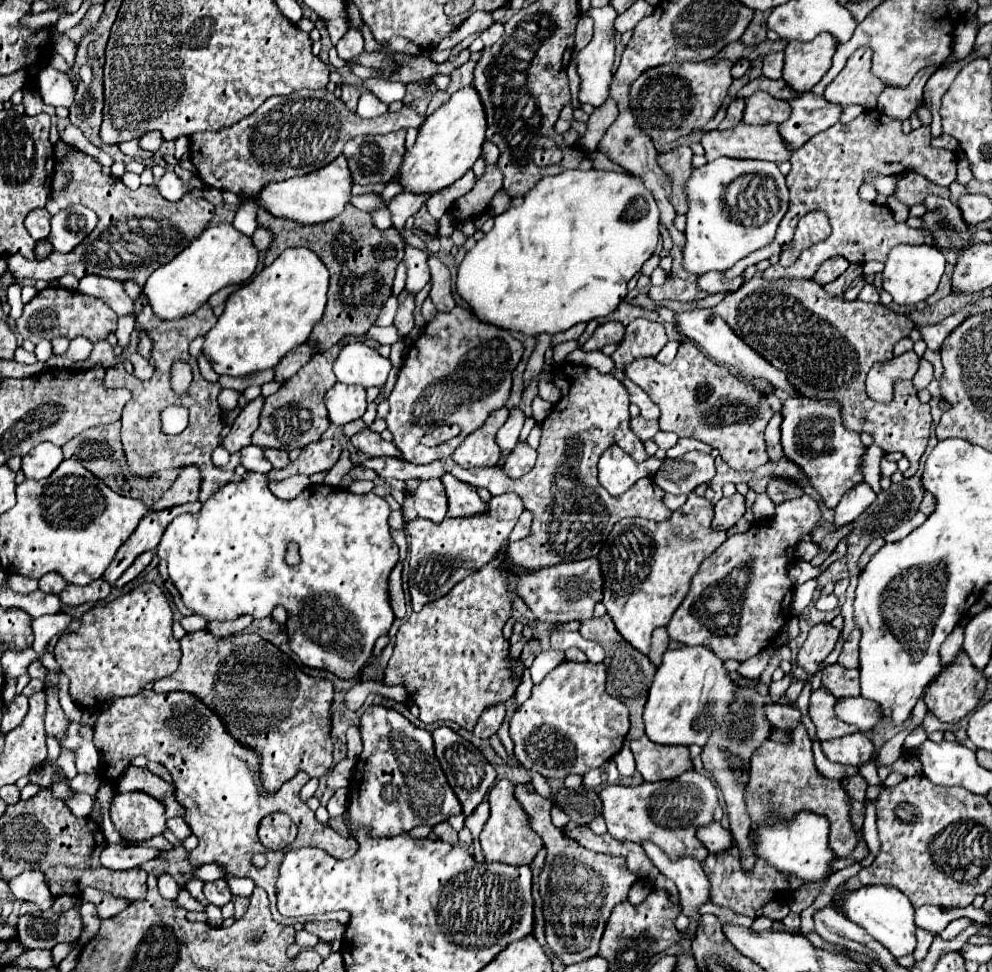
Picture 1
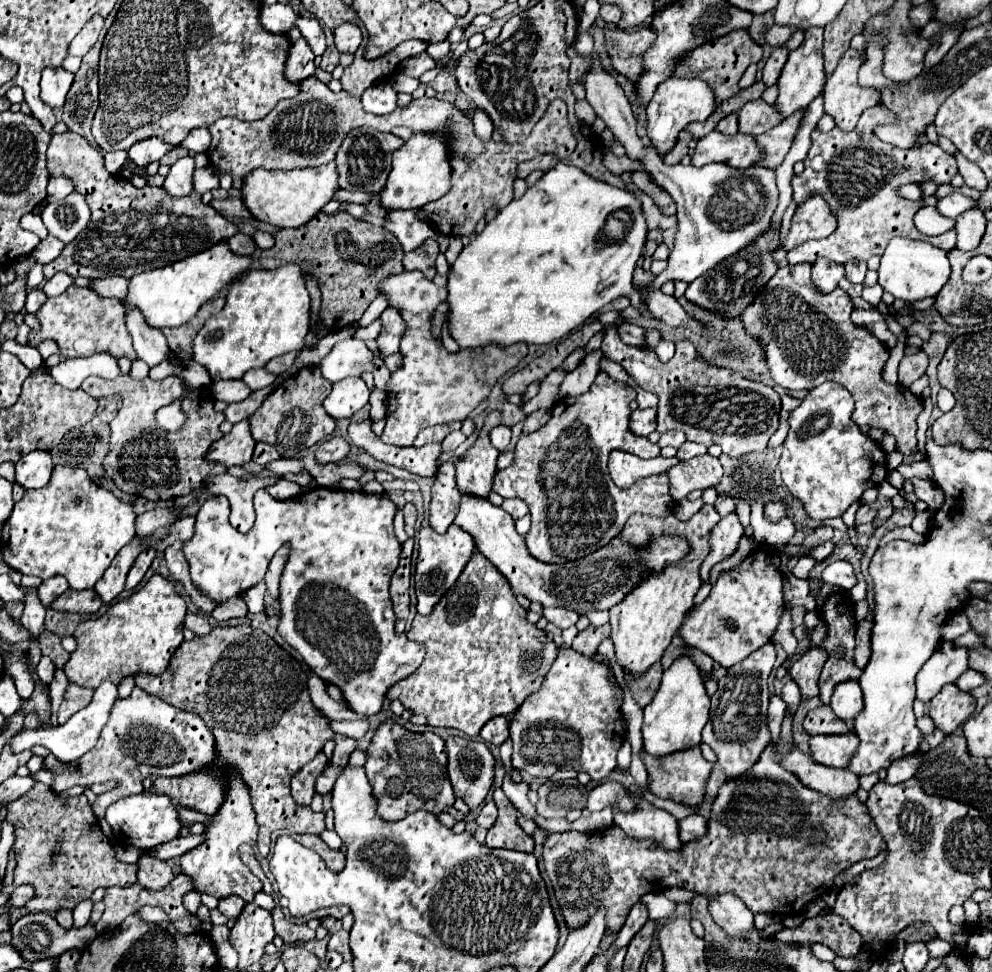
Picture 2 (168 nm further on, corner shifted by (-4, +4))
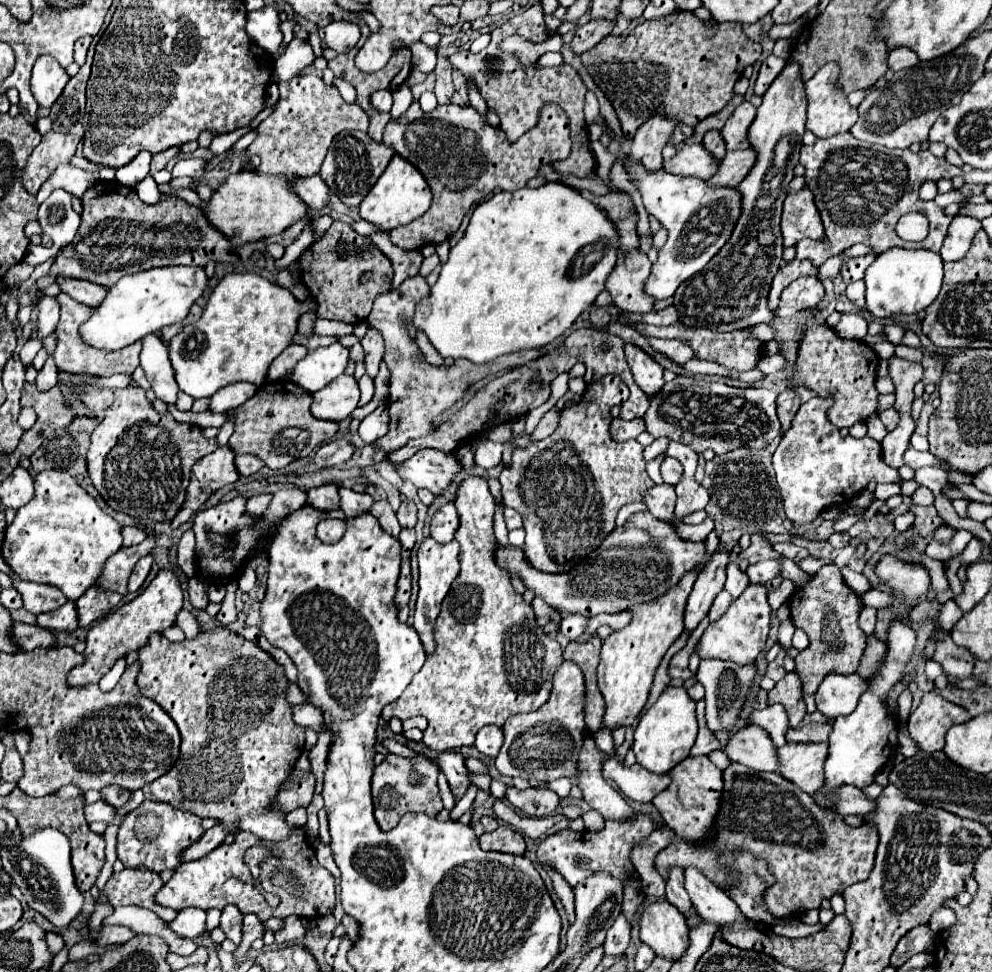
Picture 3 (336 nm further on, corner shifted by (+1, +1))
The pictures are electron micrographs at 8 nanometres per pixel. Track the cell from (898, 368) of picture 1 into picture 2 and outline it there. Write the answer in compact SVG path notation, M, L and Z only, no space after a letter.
M917 352L911 356L905 356L899 364L899 384L901 386L911 386L917 378L921 378L927 370L927 354Z

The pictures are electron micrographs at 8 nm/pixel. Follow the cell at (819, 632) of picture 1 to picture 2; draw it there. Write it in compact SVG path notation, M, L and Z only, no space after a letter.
M809 650L791 664L789 674L791 674L791 680L797 682L803 700L811 700L819 694L817 680L821 674L821 664L825 664L823 660L825 660L825 652Z

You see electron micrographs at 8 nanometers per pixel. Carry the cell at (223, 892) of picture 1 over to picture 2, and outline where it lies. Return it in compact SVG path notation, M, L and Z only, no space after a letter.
M229 896L225 900L219 900L219 912L225 914L229 920L237 920L245 902L239 896Z

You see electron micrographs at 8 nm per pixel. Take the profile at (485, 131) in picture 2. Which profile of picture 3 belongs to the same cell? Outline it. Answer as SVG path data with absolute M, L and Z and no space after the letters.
M468 87L468 91L470 91L470 105L472 105L476 111L480 111L482 115L486 115L486 113L488 113L488 107L486 107L486 103L484 103L482 95L478 93L478 89Z

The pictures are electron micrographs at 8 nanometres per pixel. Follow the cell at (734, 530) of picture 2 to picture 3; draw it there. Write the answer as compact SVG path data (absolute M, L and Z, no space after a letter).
M722 547L718 549L708 565L698 573L698 579L692 587L692 593L688 597L688 605L686 605L686 617L684 617L684 625L688 631L692 631L702 617L708 613L714 597L722 591L724 581L726 581L726 563L728 563L728 551Z

